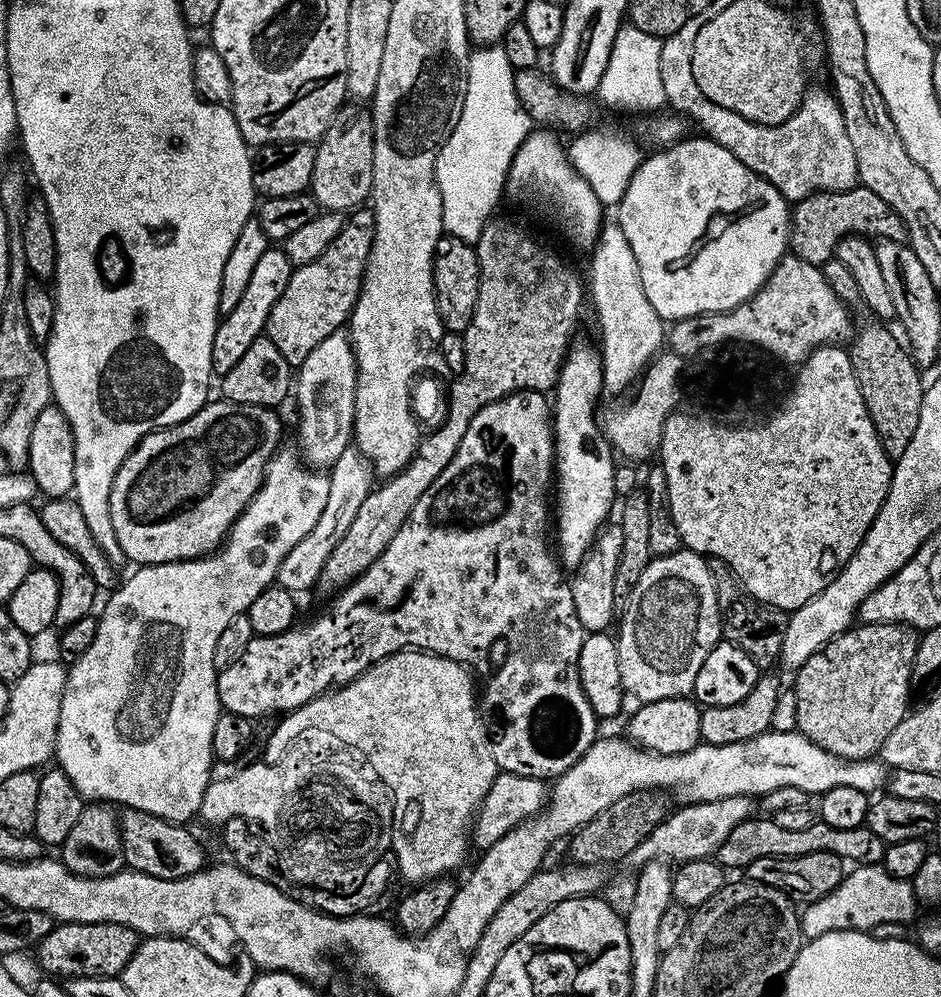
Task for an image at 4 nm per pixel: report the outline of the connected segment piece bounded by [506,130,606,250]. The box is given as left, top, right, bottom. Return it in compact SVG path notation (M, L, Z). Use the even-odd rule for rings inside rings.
M552 130L529 131L527 138L522 142L522 146L516 151L512 159L506 181L506 192L507 195L512 195L514 199L521 200L524 204L533 204L534 207L541 208L564 231L566 239L573 240L580 248L591 250L595 248L596 239L600 236L601 227L605 223L606 217L604 217L603 212L605 209L602 207L597 194L594 194L594 190L573 168L565 141L562 142L559 138L561 139Z

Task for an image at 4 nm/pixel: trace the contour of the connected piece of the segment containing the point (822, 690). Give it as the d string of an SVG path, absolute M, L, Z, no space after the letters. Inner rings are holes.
M865 624L853 626L834 637L797 669L792 691L797 701L797 731L843 760L870 760L890 738L894 726L910 711L908 695L913 695L912 667L920 645L917 629L907 624Z

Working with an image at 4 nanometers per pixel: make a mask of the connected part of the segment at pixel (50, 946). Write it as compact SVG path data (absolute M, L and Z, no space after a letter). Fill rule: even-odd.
M57 923L35 945L34 953L40 959L47 975L52 978L74 976L114 976L123 973L126 962L134 954L138 934L121 924L62 924Z

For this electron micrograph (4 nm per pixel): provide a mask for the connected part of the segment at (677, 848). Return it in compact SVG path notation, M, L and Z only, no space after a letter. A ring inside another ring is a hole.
M731 796L730 798L722 798L721 800L711 800L710 802L702 802L701 804L684 804L683 806L680 806L680 809L669 811L669 814L665 820L662 821L662 823L656 827L656 829L651 832L648 837L638 845L638 847L632 851L632 855L630 857L631 863L636 863L636 866L643 866L645 864L649 864L651 860L663 860L665 862L673 862L672 860L676 860L675 862L683 862L686 860L702 860L708 857L711 857L715 852L719 849L720 846L724 843L724 841L727 838L727 835L730 834L732 830L736 826L738 826L739 823L743 822L743 820L747 819L748 817L751 817L753 815L754 810L752 810L752 804L754 808L754 800L751 796Z

